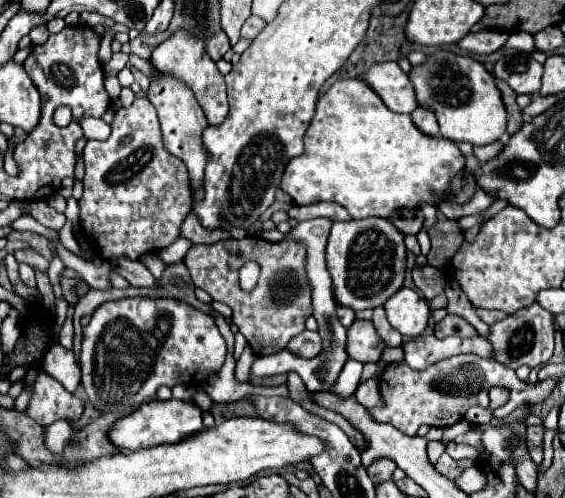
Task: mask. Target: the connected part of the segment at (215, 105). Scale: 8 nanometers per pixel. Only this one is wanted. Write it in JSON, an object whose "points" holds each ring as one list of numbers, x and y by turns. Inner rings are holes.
{"points":[[183,30,175,32,169,40,165,40,163,44,159,44,157,48,153,48,153,56,151,56,151,62,155,64,155,68,163,74,163,76,169,76,169,78,175,78,175,80,181,80,185,82,197,102,201,104,207,120,211,126,217,126,225,120,227,112,229,112,229,106,227,106,227,92,225,92,225,80,221,76,221,72,217,70,215,62,205,54,205,48,203,48,203,40,201,38,195,38]]}

